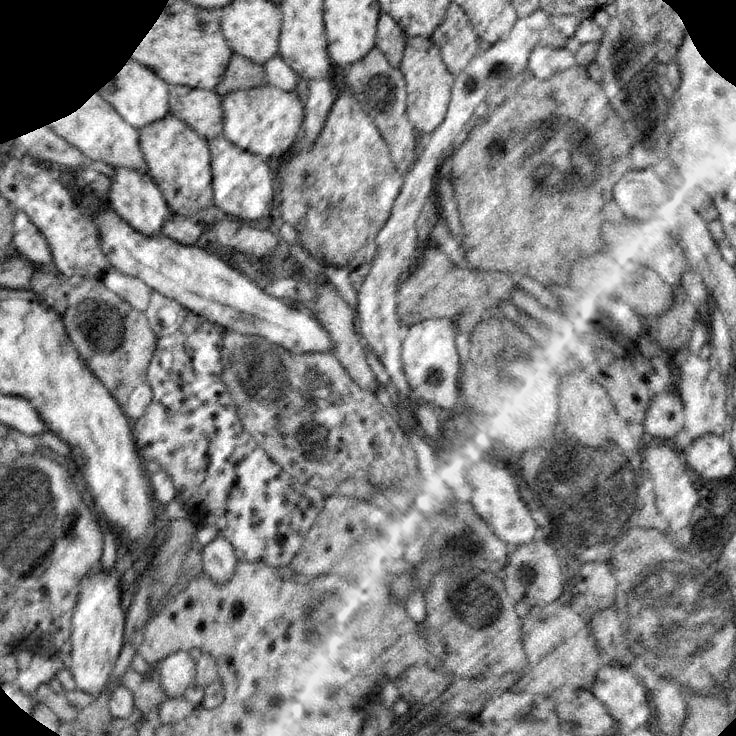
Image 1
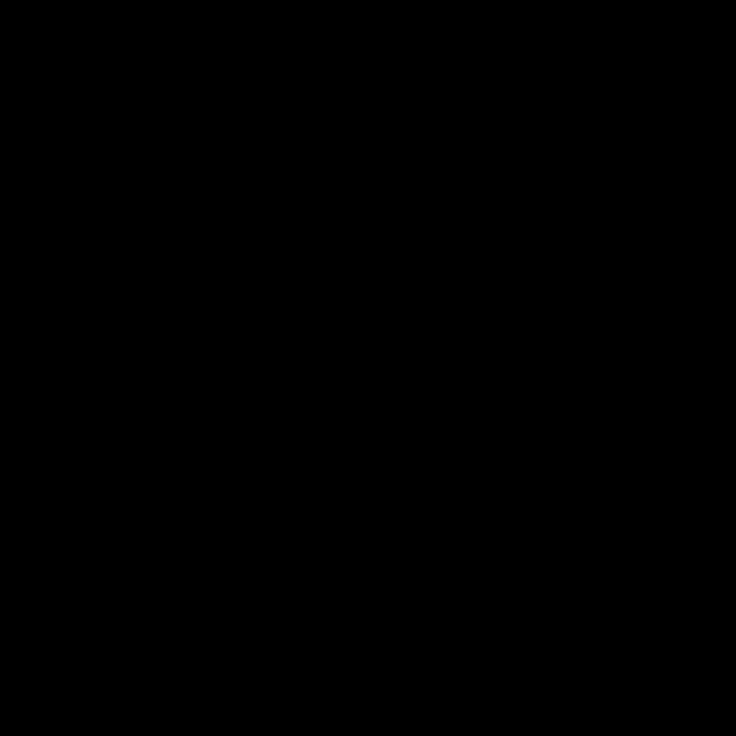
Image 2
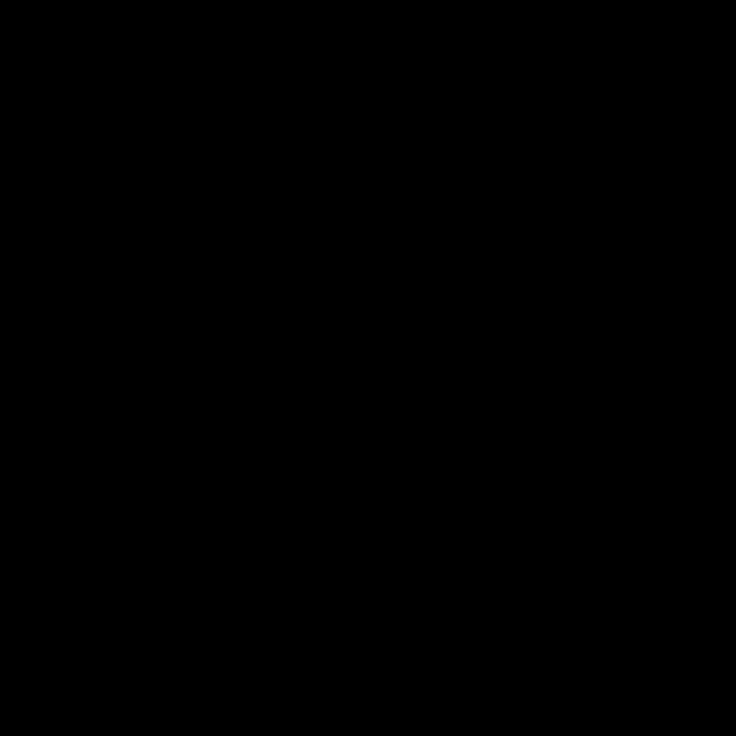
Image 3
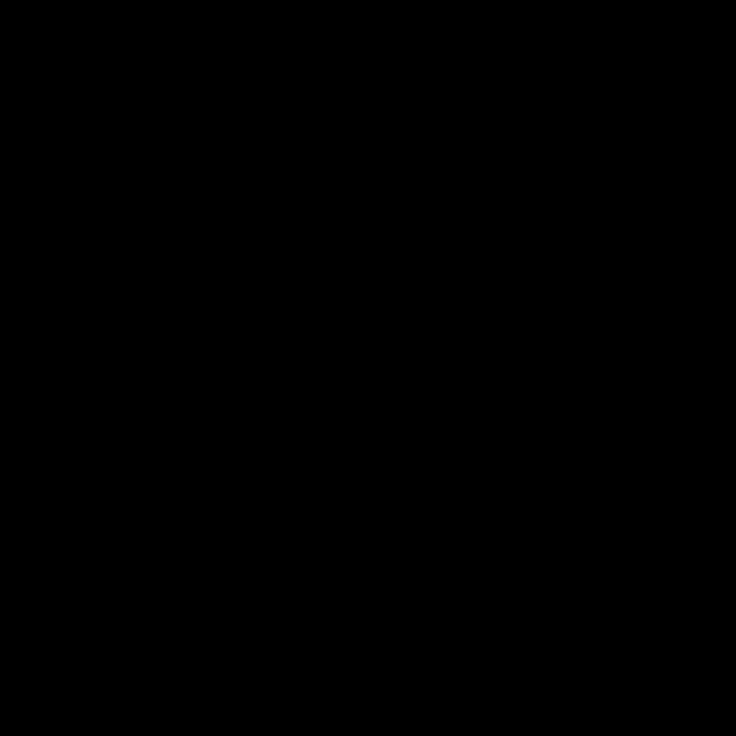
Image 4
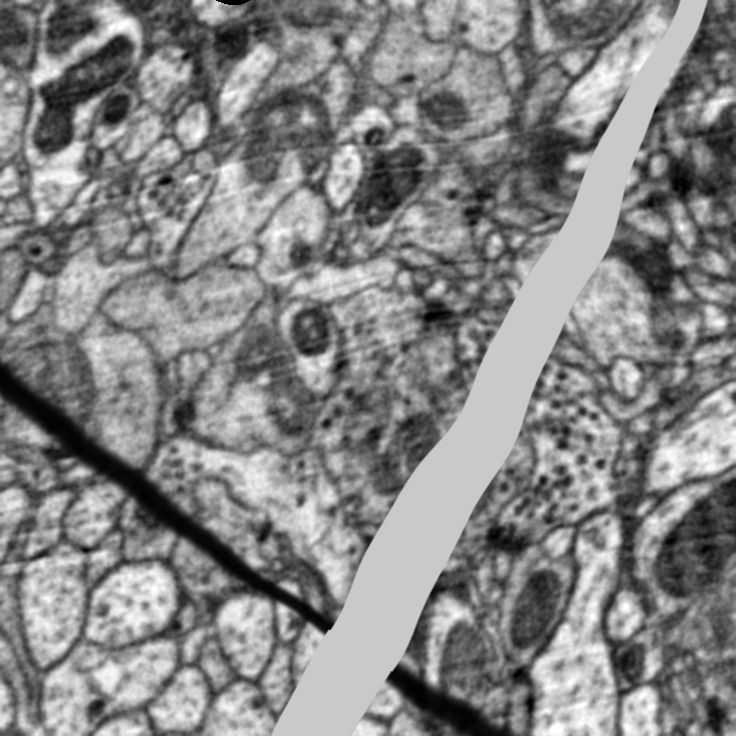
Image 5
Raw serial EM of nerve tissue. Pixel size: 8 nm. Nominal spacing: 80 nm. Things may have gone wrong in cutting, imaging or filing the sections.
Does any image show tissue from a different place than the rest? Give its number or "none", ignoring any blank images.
none

